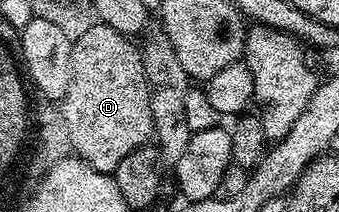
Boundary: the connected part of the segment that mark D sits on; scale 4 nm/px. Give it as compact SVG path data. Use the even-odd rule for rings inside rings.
M97 21L82 36L73 39L71 53L71 85L60 104L63 135L72 154L97 171L112 173L135 149L146 146L153 139L151 97L147 93L147 77L143 73L140 46L130 36L123 35Z

